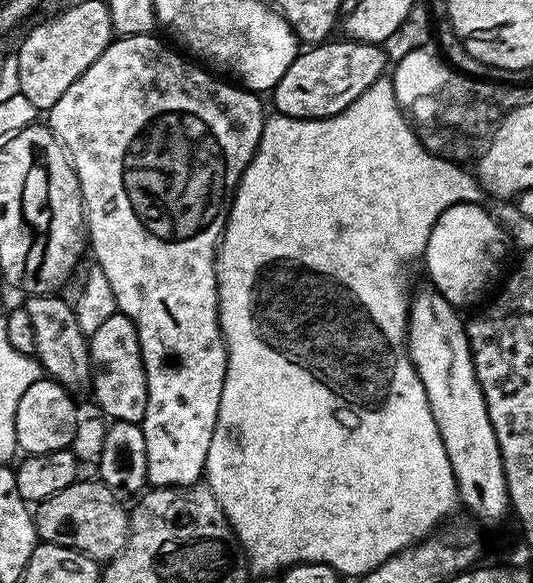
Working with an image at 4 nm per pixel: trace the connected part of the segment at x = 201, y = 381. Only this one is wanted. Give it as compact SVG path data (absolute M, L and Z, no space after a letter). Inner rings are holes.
M141 31L113 39L106 47L106 51L102 51L102 55L98 55L98 59L94 59L94 63L90 63L90 67L86 67L86 71L82 71L82 75L74 79L74 83L70 83L66 95L62 95L62 99L58 99L58 103L54 103L54 107L47 110L46 125L56 136L56 140L63 145L76 172L80 194L84 200L86 241L90 246L91 256L102 271L102 275L106 275L106 283L110 291L114 291L117 310L127 315L138 331L148 388L146 415L142 422L146 435L148 485L175 487L197 484L204 477L204 464L206 455L210 451L210 439L214 439L214 427L218 423L218 403L222 403L222 383L226 379L228 348L224 342L224 332L220 329L216 251L226 227L226 219L240 176L246 171L262 139L266 112L264 113L264 105L260 102L263 100L252 90L213 75L207 68L193 63L187 56L179 57L175 53L177 52L175 48L167 49L158 38L151 37L148 33L151 32Z

